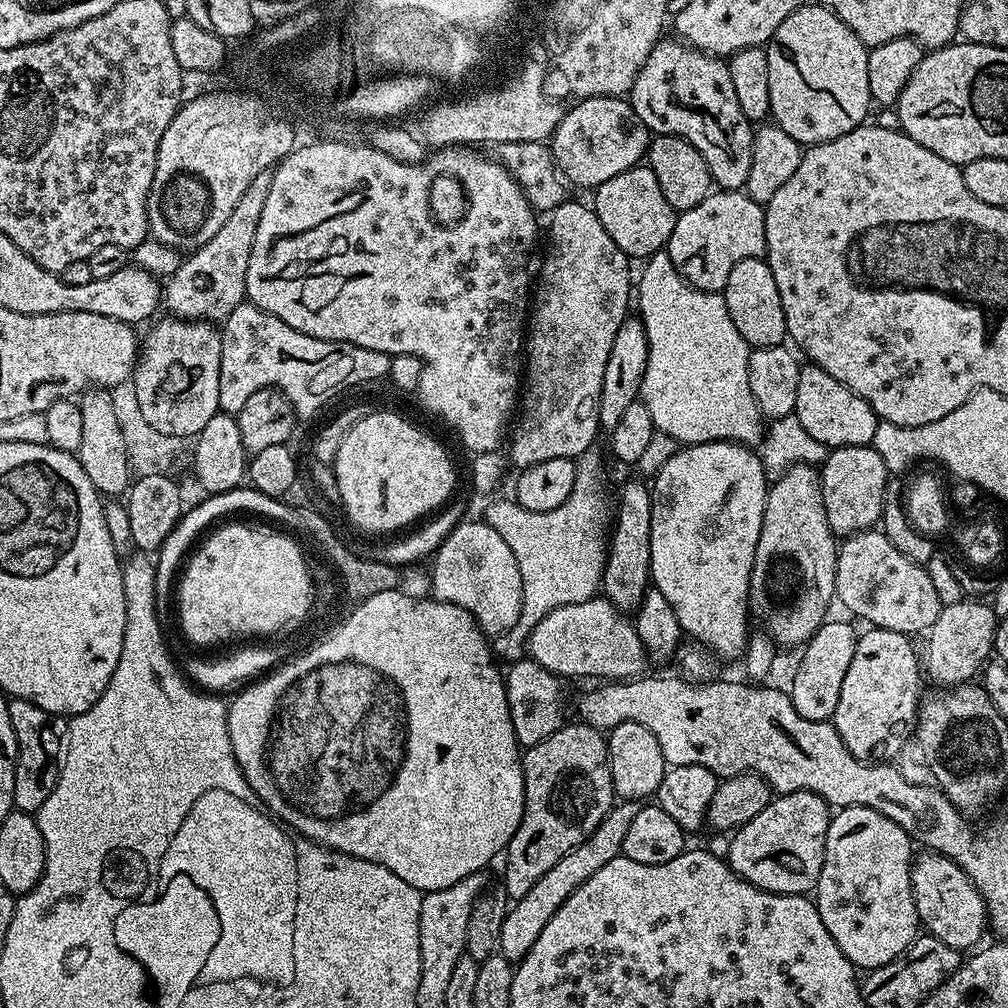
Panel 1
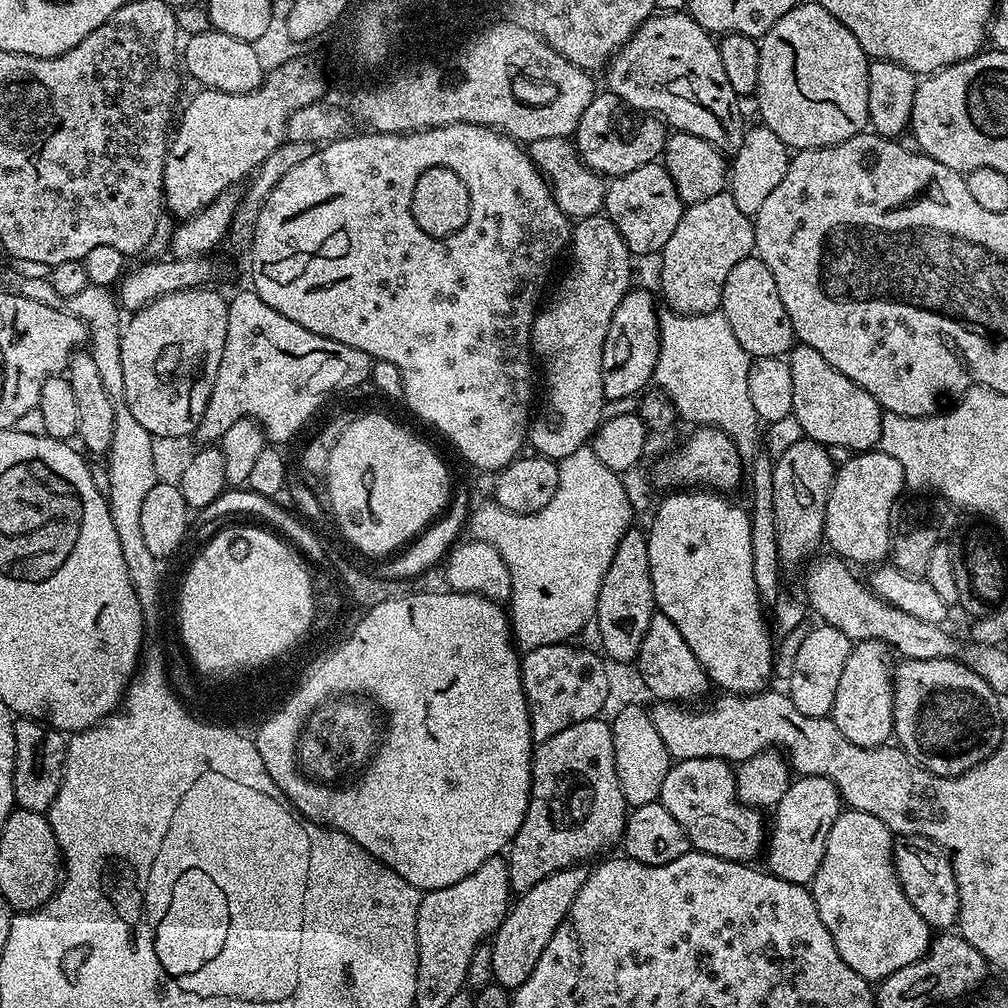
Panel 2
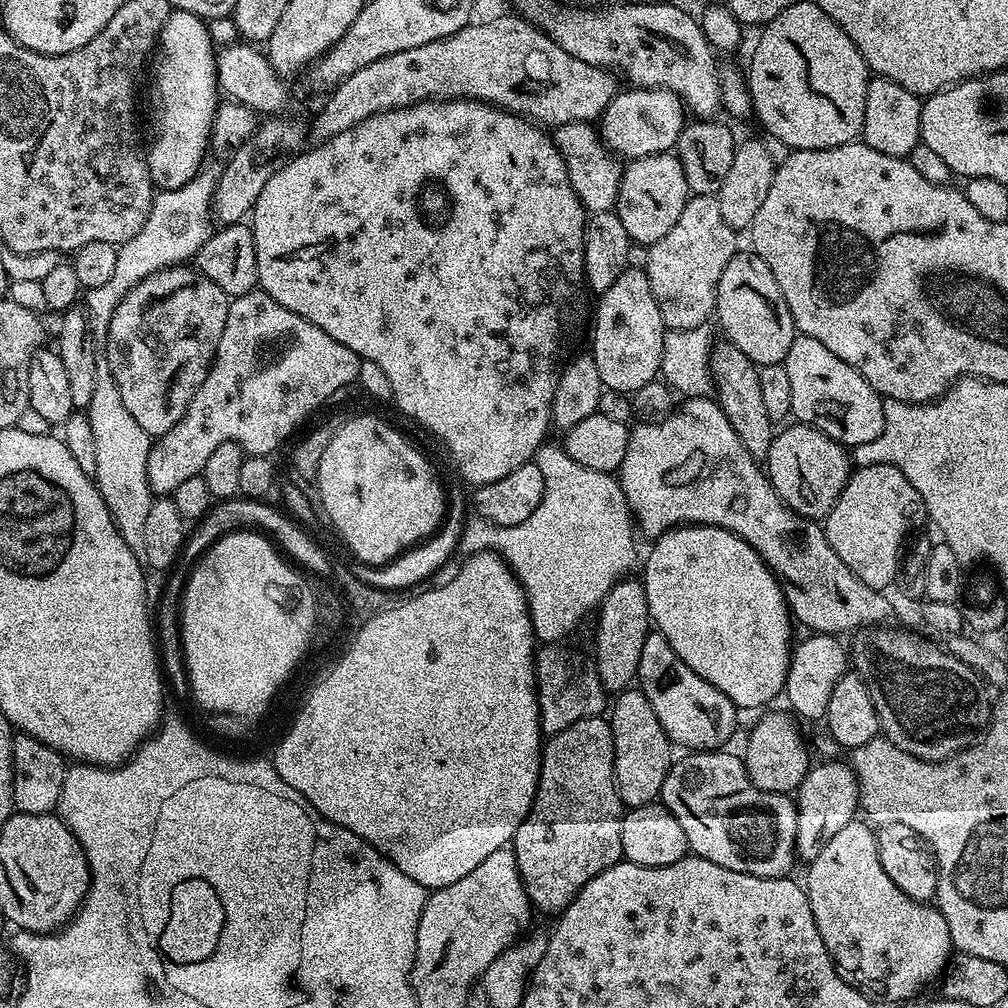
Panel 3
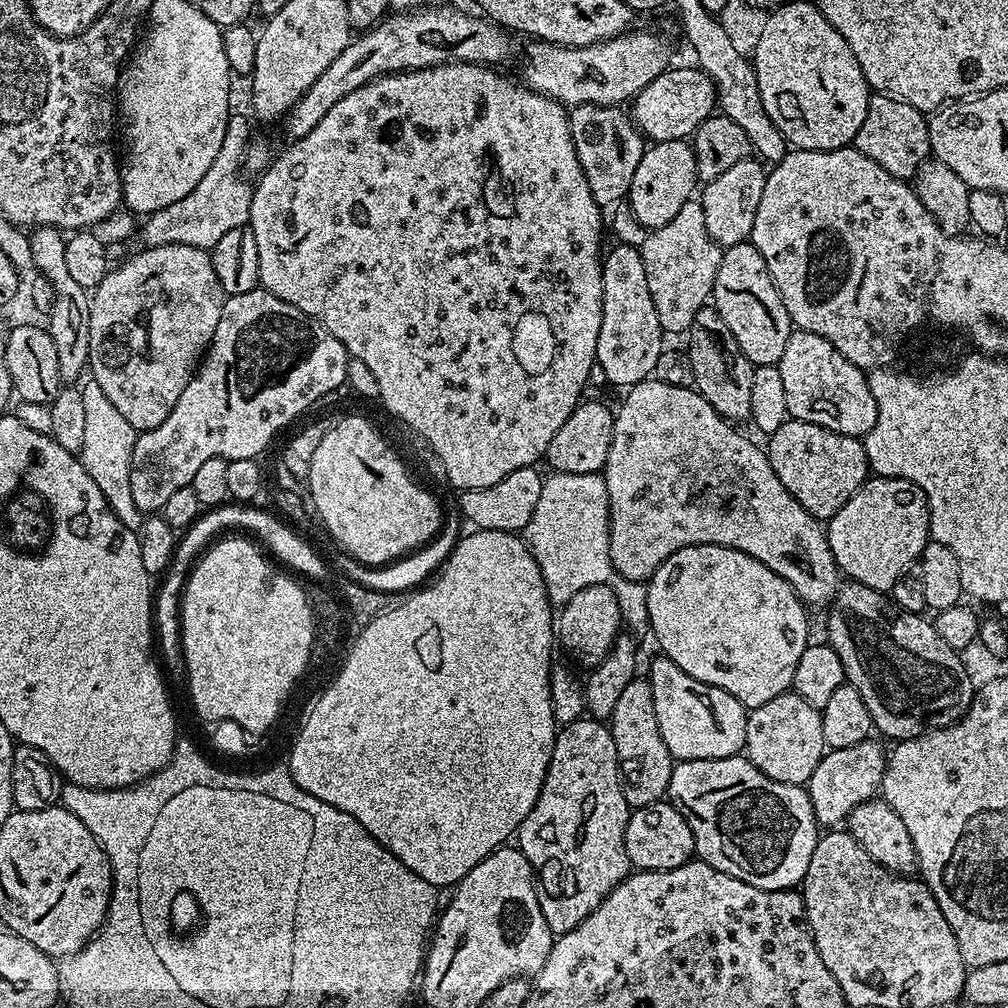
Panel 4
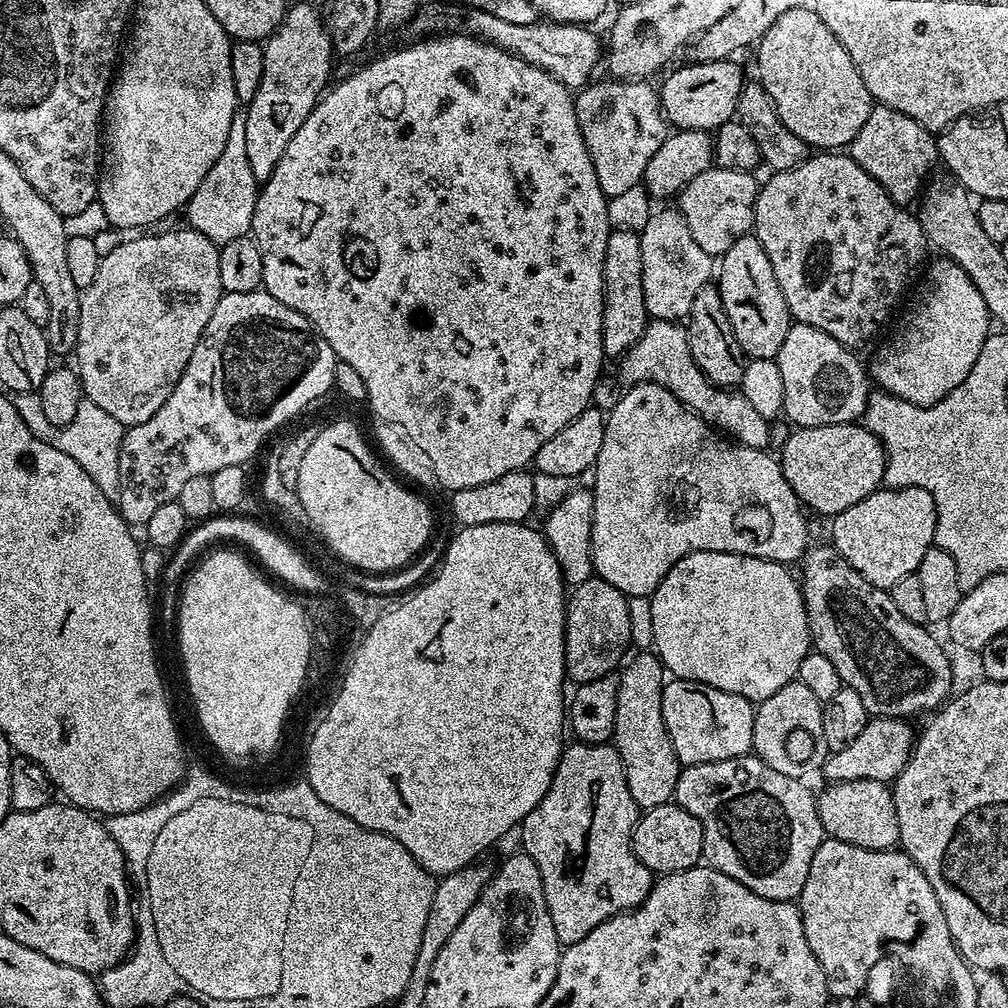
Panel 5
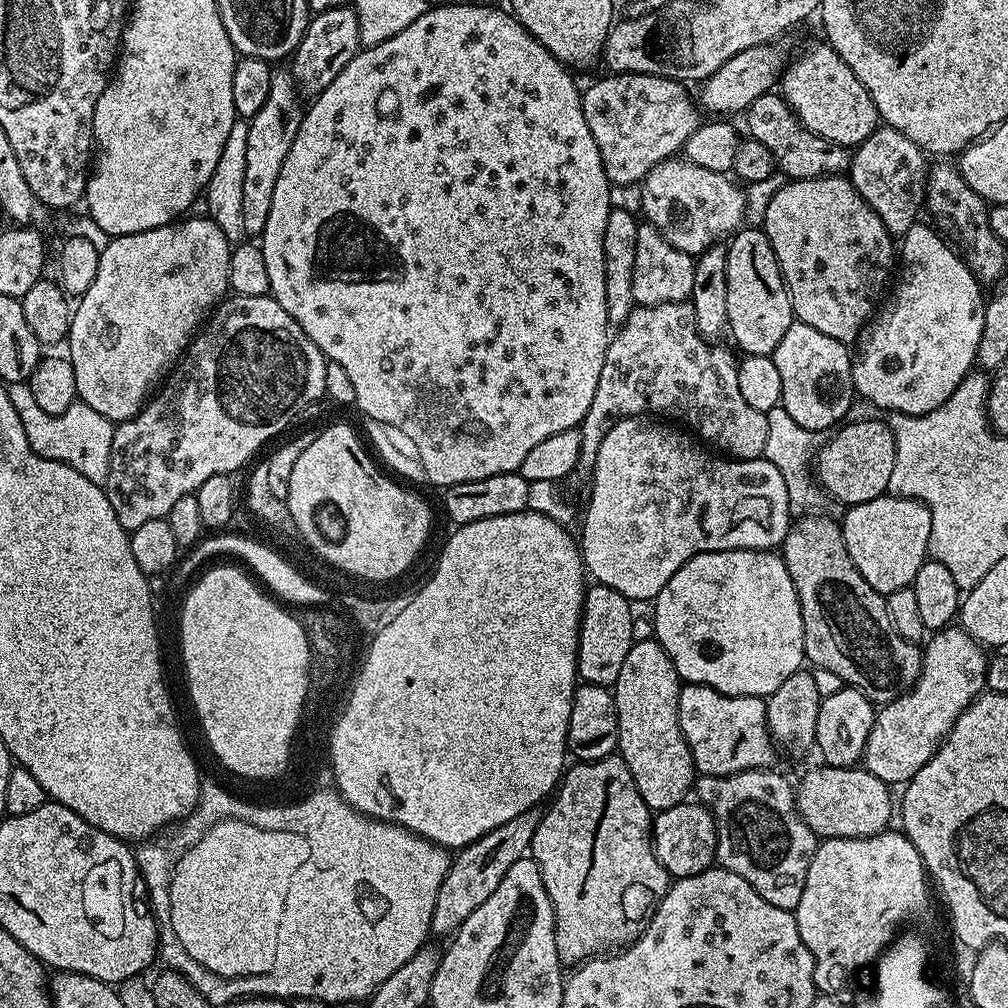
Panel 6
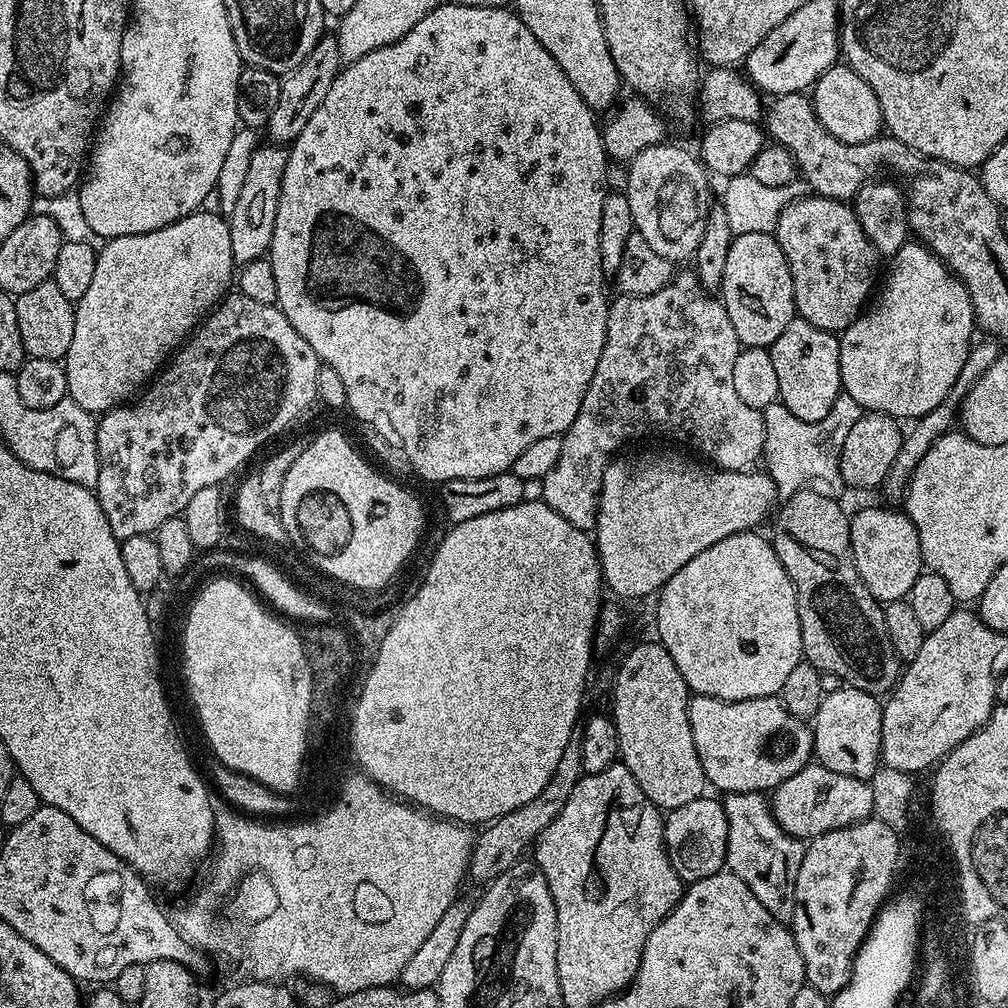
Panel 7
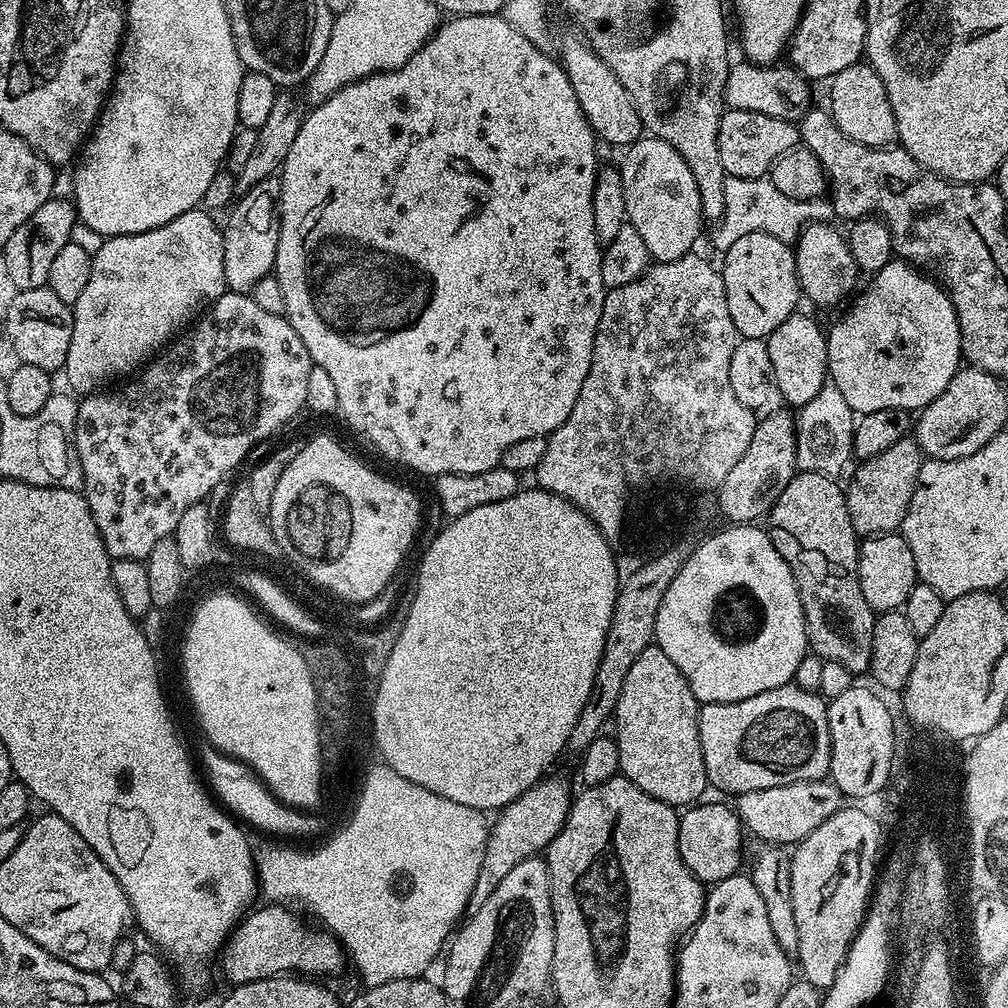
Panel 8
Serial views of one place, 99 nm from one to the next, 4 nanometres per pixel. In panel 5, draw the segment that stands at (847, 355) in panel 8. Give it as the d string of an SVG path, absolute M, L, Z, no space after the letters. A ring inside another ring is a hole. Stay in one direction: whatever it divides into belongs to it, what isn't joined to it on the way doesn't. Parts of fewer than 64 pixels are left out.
M936 258L928 268L928 293L924 301L916 308L912 321L908 324L908 332L900 336L900 348L888 348L876 361L870 364L870 376L876 380L881 389L889 392L892 396L900 396L906 402L917 404L925 408L931 404L938 403L950 390L954 390L970 374L970 366L978 362L978 350L982 350L982 342L990 334L990 313L978 286L953 260L947 258Z

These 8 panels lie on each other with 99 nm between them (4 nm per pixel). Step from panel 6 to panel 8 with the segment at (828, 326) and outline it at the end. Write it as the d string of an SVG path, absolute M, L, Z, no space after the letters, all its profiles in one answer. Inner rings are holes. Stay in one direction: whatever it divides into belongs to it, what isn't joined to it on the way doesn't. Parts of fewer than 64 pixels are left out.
M813 222L801 231L794 244L800 291L807 299L809 296L814 303L821 304L824 308L832 308L844 299L847 301L857 291L856 275L861 275L862 272L854 262L854 254L850 254L845 233L831 228L832 226L828 222Z

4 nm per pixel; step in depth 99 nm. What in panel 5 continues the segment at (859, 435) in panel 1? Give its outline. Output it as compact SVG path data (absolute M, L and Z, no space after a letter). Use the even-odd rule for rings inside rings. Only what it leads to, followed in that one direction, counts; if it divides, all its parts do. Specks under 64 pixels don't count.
M799 322L789 327L786 339L782 342L782 350L776 355L776 365L782 374L782 394L784 395L783 415L793 420L796 428L813 428L827 424L851 424L859 421L868 407L870 380L866 368L856 361L857 353L851 348L845 348L830 334L818 330L809 324Z

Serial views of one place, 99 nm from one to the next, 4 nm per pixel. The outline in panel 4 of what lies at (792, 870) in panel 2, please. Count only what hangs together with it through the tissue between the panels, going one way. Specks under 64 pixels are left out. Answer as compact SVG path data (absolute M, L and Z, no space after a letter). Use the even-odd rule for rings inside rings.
M869 738L854 746L825 751L824 757L818 762L818 766L814 766L814 774L810 774L806 785L817 825L843 825L849 814L859 804L873 799L877 795L884 777L886 763L886 748L883 748L879 742L881 743L879 739Z

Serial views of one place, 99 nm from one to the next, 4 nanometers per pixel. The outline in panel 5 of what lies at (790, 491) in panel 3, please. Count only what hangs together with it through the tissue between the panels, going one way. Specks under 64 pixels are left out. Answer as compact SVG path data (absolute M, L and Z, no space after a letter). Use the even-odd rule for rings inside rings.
M863 423L851 424L827 424L826 426L814 426L813 428L796 428L788 436L784 449L778 452L780 469L794 494L799 498L805 509L813 508L821 512L825 518L831 518L842 510L854 506L854 502L862 502L870 494L874 494L877 488L884 484L884 471L888 454L885 452L882 442L864 427Z

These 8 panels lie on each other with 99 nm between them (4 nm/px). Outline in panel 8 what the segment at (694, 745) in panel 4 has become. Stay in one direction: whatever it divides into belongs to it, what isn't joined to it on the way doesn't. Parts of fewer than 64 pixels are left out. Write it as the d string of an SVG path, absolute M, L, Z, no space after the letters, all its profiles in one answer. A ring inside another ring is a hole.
M795 683L783 684L738 702L703 705L700 709L700 741L709 785L731 794L766 790L770 786L786 786L794 782L822 780L829 775L830 726L825 697L798 688Z

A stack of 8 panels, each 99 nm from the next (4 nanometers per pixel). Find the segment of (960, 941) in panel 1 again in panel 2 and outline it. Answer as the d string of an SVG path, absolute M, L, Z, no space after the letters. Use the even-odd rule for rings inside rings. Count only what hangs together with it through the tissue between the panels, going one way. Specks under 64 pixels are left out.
M897 835L892 842L892 861L896 867L896 876L900 880L902 890L922 914L922 918L933 930L948 930L957 923L960 915L960 899L954 878L952 864L948 861L948 853L927 836L901 836Z

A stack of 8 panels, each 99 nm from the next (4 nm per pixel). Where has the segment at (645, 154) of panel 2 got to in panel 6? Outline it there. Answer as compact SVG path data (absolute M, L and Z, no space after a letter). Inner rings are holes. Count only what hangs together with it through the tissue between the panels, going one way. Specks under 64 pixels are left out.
M775 43L750 46L750 50L742 50L742 54L734 54L730 62L722 62L714 74L699 85L698 104L705 113L715 114L720 118L731 117L731 112L747 113L748 108L763 92L771 92L777 87L782 73L786 67L786 59L776 49Z

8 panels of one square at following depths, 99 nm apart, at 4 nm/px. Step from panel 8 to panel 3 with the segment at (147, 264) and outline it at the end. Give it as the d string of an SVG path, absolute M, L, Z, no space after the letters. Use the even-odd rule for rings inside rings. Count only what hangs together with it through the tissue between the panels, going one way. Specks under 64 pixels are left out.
M177 266L163 268L142 278L114 310L108 334L102 340L102 356L110 366L110 374L114 374L114 382L118 382L122 406L130 410L138 426L142 426L149 436L159 438L166 435L186 414L198 386L202 386L212 361L216 359L229 303L229 296L195 267Z

